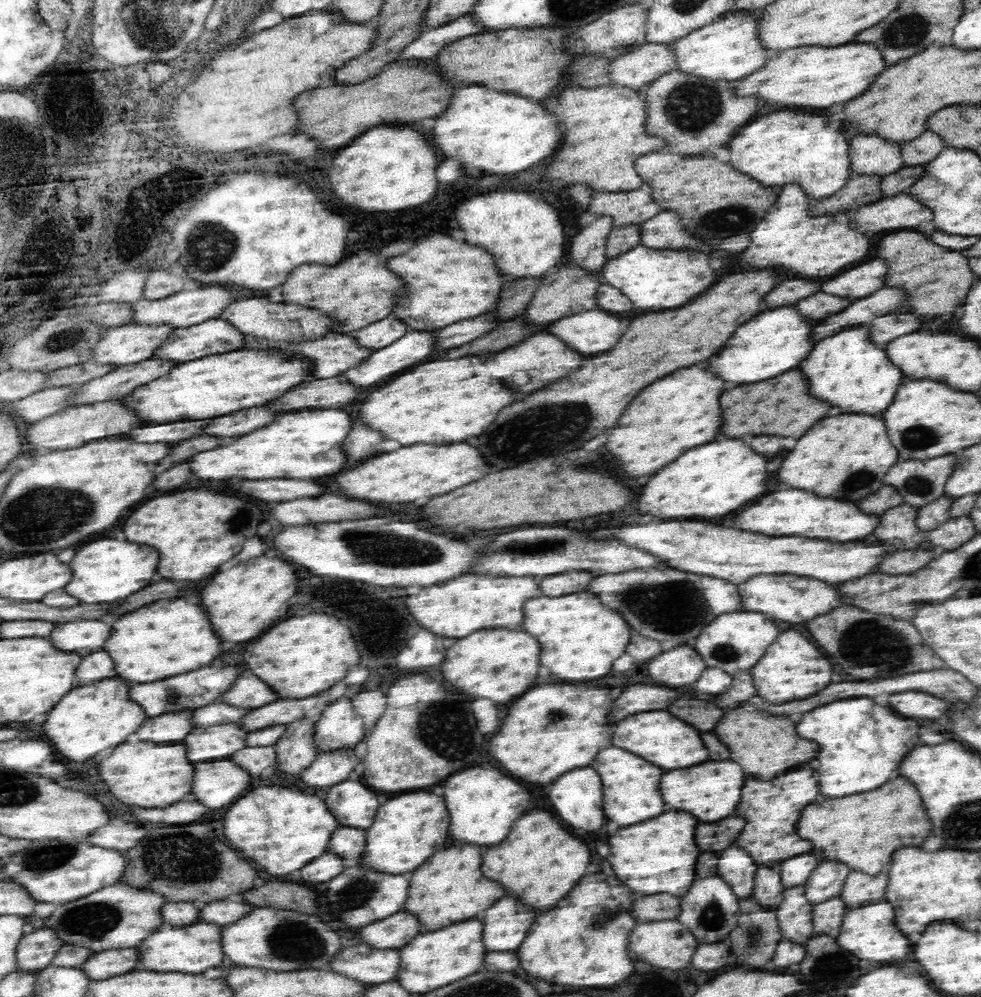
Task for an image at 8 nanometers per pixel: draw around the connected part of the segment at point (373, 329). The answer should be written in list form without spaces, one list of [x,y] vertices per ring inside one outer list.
[[[392,314],[386,316],[380,322],[374,322],[366,328],[362,328],[356,336],[358,344],[366,346],[366,348],[386,348],[392,342],[396,342],[398,338],[402,338],[402,334],[406,334],[406,326],[402,326],[402,322],[398,322],[398,318],[394,318]]]

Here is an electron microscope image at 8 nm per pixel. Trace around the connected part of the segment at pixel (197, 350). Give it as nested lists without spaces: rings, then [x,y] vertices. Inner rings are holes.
[[[216,317],[194,326],[175,329],[152,354],[166,361],[183,363],[242,349],[244,333],[222,317]]]

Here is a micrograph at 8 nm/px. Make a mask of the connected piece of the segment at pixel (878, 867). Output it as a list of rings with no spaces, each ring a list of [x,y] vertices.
[[[896,778],[866,794],[840,800],[822,800],[806,806],[798,822],[798,834],[822,850],[826,860],[846,862],[852,870],[880,874],[888,868],[892,854],[904,846],[920,846],[930,836],[930,818],[922,810],[922,798],[906,778]]]

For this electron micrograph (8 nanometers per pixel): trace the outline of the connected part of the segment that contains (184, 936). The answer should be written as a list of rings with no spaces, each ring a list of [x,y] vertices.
[[[198,922],[186,928],[174,928],[170,924],[162,924],[150,938],[140,946],[140,968],[154,972],[184,972],[184,974],[200,974],[206,968],[216,968],[222,962],[222,930],[220,926]]]

